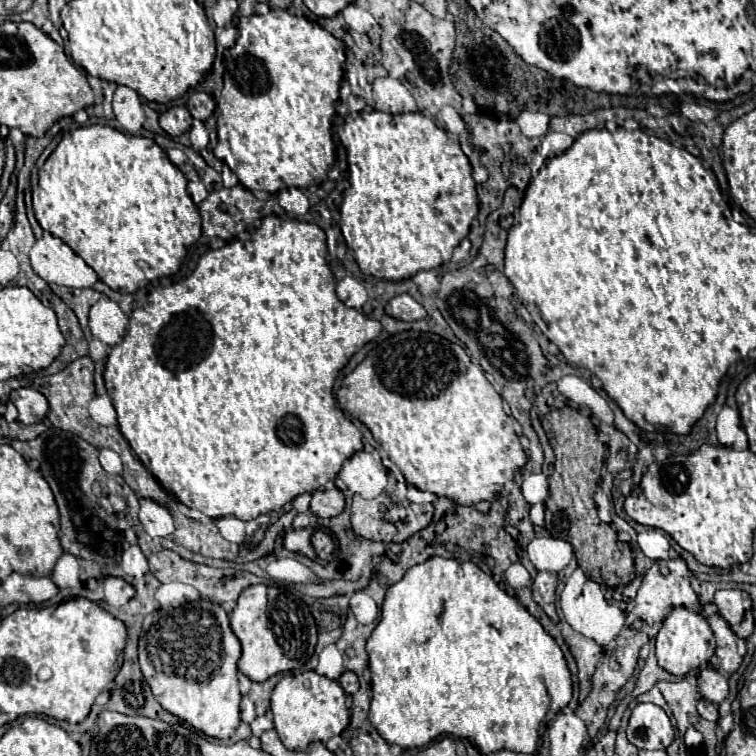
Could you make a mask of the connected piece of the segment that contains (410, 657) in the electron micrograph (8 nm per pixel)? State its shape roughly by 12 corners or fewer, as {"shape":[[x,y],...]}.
{"shape":[[472,561],[388,587],[370,721],[536,753],[554,637]]}

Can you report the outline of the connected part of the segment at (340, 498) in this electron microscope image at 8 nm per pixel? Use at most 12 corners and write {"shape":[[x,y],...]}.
{"shape":[[336,487],[312,493],[310,511],[336,517],[344,509],[344,495]]}

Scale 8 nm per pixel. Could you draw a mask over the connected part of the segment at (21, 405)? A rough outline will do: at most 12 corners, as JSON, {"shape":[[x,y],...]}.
{"shape":[[30,387],[10,393],[18,421],[32,425],[48,413],[46,397]]}

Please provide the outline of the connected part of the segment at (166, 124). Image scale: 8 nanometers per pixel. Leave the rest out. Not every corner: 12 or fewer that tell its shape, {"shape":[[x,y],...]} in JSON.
{"shape":[[184,107],[160,115],[160,127],[170,137],[186,133],[192,115]]}

